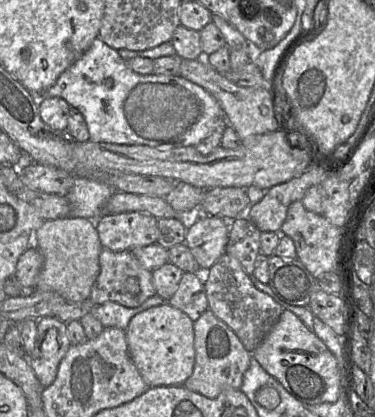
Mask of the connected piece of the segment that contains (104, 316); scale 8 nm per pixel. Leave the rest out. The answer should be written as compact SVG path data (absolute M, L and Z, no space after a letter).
M155 294L136 308L124 307L116 302L105 302L92 308L91 313L102 323L104 328L119 328L126 330L130 320L137 314L151 307L167 303Z

